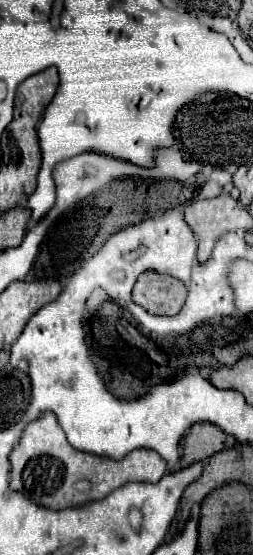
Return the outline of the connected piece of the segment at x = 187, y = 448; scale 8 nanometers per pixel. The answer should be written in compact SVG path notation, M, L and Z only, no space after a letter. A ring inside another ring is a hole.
M195 423L191 425L191 429L185 433L185 437L181 439L181 467L187 467L195 461L205 461L207 457L211 457L217 451L235 447L235 437L221 431L217 425L213 423Z

